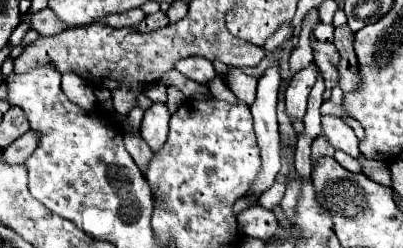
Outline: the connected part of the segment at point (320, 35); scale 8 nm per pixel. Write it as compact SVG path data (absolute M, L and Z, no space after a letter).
M318 23L314 28L314 36L316 39L322 42L334 41L334 26L332 24Z

